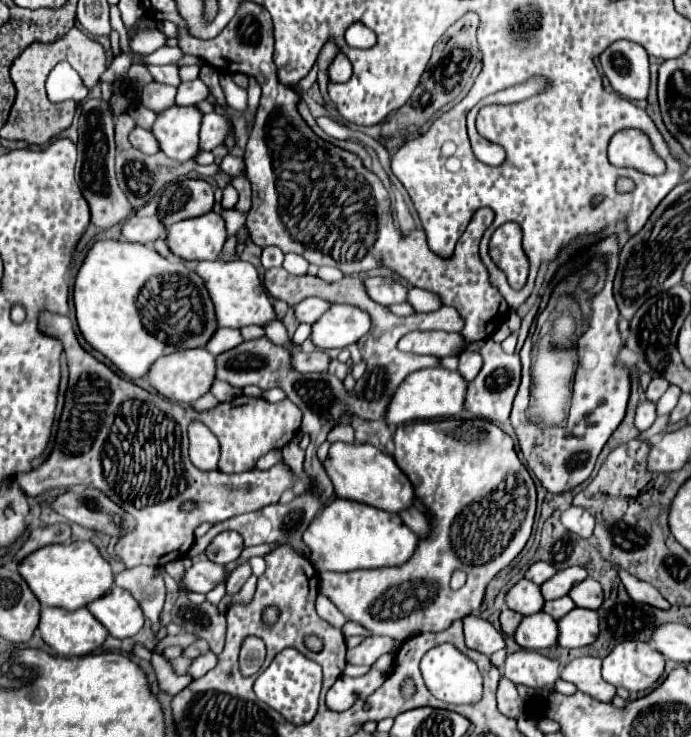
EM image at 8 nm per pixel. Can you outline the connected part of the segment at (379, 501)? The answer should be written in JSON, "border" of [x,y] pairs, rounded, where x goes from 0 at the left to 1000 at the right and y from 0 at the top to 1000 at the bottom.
{"border":[[[488,598],[479,602],[476,617],[467,626],[467,634],[485,661],[485,672],[493,677],[531,682],[563,696],[577,696],[580,691],[589,691],[598,680],[598,661],[592,650],[586,650],[583,639],[575,634],[569,620],[551,615],[546,607],[534,601],[514,604]]]}

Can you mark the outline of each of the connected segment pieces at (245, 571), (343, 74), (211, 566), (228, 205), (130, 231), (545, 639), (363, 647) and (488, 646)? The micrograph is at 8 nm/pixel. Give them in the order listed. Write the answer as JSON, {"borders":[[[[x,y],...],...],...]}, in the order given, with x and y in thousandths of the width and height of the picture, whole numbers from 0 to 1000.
{"borders":[[[[352,767],[346,772],[340,772],[329,788],[329,807],[340,807],[349,802],[355,786],[363,780],[363,769],[360,767]]],[[[488,72],[479,91],[476,91],[476,104],[482,110],[502,110],[508,104],[508,85],[496,72]]],[[[291,761],[279,764],[276,772],[271,772],[262,783],[262,796],[268,802],[279,805],[302,805],[326,780],[326,769],[308,764],[308,761]]],[[[329,251],[329,254],[326,254],[326,259],[323,259],[320,281],[323,281],[323,284],[337,284],[337,281],[340,281],[340,275],[343,275],[343,270],[346,270],[346,265],[343,265],[340,254],[337,254],[337,251]]],[[[187,292],[190,297],[181,297],[175,308],[175,324],[195,327],[195,330],[221,330],[233,322],[239,322],[242,311],[230,303],[227,294],[198,294]]],[[[786,829],[777,834],[760,834],[742,864],[757,881],[792,881],[806,872],[806,843]]],[[[531,864],[517,878],[502,881],[502,900],[531,902],[537,905],[554,886],[563,886],[569,878],[569,867],[563,864]]],[[[676,834],[670,840],[673,848],[673,872],[679,881],[687,881],[699,889],[713,889],[716,883],[731,878],[725,856],[719,856],[708,843],[693,834]]]]}

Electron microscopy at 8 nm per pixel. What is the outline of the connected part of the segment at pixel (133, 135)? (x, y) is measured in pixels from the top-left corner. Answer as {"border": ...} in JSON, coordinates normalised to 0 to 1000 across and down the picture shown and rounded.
{"border":[[[195,172],[190,180],[187,180],[187,194],[201,202],[204,208],[213,208],[213,210],[221,210],[230,205],[227,199],[227,189],[221,186],[219,178],[213,175],[204,175],[204,172]]]}

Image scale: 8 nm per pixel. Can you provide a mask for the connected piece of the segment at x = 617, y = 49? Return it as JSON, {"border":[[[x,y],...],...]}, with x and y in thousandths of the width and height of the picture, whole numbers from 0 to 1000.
{"border":[[[916,56],[884,58],[867,77],[884,118],[916,137],[933,137],[939,123],[936,69]]]}

